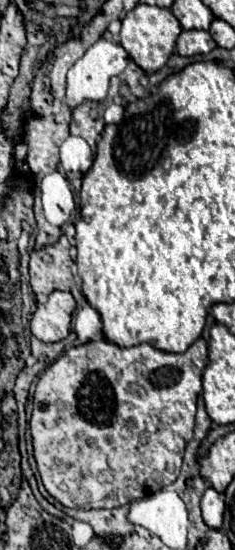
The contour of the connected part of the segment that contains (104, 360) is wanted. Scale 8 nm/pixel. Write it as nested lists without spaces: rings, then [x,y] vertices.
[[[203,337],[185,353],[157,351],[149,343],[121,349],[105,339],[65,351],[41,375],[29,421],[33,455],[49,495],[71,509],[113,509],[171,485],[179,477],[185,445],[193,437],[195,403],[207,365],[209,347]]]

